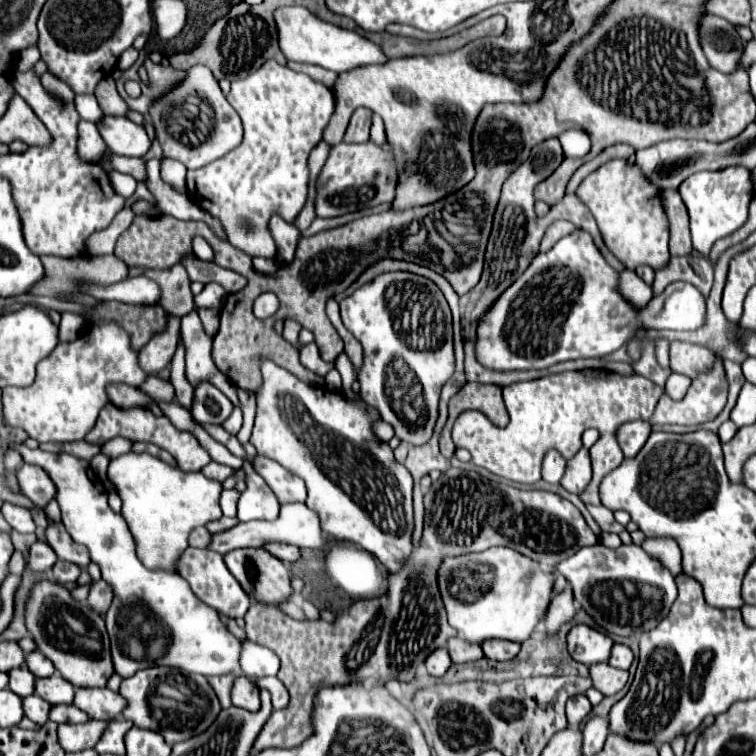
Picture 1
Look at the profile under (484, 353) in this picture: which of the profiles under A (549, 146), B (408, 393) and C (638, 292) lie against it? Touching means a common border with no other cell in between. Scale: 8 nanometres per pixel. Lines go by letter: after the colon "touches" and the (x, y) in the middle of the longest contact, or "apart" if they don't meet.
A: touches (486, 313)
B: apart
C: touches (626, 298)

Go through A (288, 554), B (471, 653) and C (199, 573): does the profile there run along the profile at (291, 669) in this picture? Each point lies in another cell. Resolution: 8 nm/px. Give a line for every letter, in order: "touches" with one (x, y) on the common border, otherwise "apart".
A: apart
B: touches (449, 638)
C: touches (247, 608)

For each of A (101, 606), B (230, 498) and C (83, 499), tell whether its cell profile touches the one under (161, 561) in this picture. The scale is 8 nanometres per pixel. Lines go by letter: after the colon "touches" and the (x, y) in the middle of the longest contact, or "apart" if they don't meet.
A: apart
B: touches (219, 503)
C: touches (136, 549)

